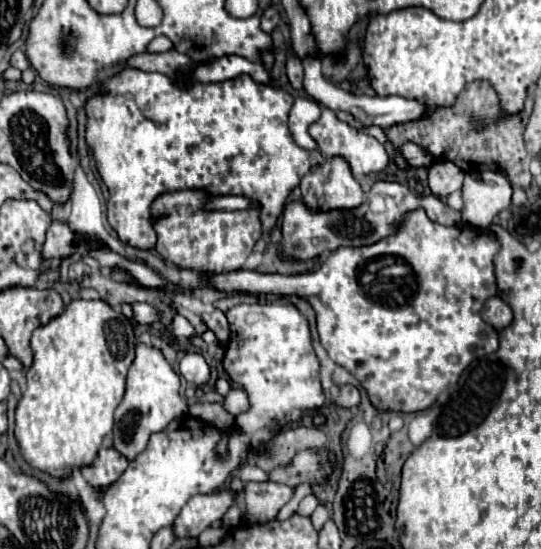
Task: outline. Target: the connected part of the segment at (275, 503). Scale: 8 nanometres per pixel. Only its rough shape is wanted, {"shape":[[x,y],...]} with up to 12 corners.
{"shape":[[273,481],[245,485],[245,521],[265,523],[293,489]]}

